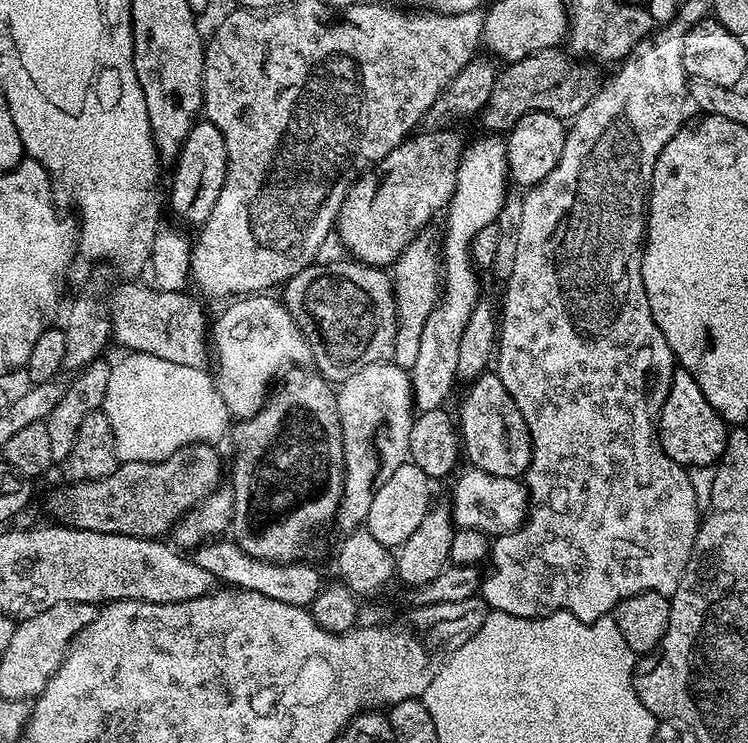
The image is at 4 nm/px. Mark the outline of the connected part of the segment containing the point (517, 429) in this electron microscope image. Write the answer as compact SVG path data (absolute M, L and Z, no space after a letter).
M492 370L469 383L466 390L460 416L458 412L458 427L467 463L498 478L523 477L532 461L532 439L510 390L502 386L500 377Z

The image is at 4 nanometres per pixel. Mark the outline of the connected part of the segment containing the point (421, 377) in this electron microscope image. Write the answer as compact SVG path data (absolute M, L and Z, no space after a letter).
M483 134L477 138L473 144L469 143L464 149L463 156L460 157L460 174L456 182L456 189L452 195L451 200L448 202L446 209L446 217L448 221L444 224L444 240L442 236L442 295L440 302L436 308L430 314L430 318L426 320L426 326L422 330L422 334L415 341L416 344L416 357L412 360L412 366L410 365L410 373L412 377L412 398L415 402L415 411L417 413L425 412L426 410L434 410L435 408L444 408L447 405L447 400L452 396L452 387L457 387L458 381L456 371L458 370L458 350L461 349L462 334L466 328L467 322L470 320L471 311L474 310L475 306L482 299L482 293L480 293L480 280L476 277L478 272L477 265L472 263L472 253L474 251L474 234L478 234L482 230L482 226L490 226L496 223L496 219L500 217L500 211L504 205L505 196L509 195L510 192L510 177L508 174L508 146L507 143L499 135L496 134Z

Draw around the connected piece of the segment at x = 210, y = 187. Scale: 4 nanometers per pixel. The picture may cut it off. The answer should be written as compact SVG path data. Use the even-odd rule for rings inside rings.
M207 118L197 119L190 134L186 134L186 142L180 147L180 155L176 157L174 167L176 173L172 176L172 208L186 223L202 226L210 218L214 202L218 202L218 194L228 169L222 130L218 130L218 126L214 126L214 122Z

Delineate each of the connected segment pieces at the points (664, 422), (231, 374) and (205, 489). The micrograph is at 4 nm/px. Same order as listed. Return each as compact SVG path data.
M676 370L672 385L664 396L664 405L658 408L658 439L660 449L683 468L706 467L715 465L728 445L729 425L706 402L702 386L694 382L689 372Z
M272 294L236 298L228 306L213 324L211 321L210 348L216 351L216 389L222 394L222 402L226 402L229 413L237 421L242 421L258 414L270 395L272 379L276 375L279 377L293 366L309 363L310 349L304 331L297 326L283 303L277 297L275 300Z
M188 444L184 448L179 448L174 454L170 454L170 458L166 458L165 460L159 460L158 462L146 462L145 460L130 462L129 460L125 460L117 463L114 474L106 474L106 478L61 483L61 488L54 489L48 496L48 508L52 511L53 518L56 519L53 521L60 526L85 528L86 530L94 530L95 532L113 532L114 534L126 534L127 536L150 536L153 538L167 537L172 529L176 527L176 523L183 520L187 512L193 511L197 504L200 504L209 494L221 487L220 456L215 452L216 450L211 444Z

